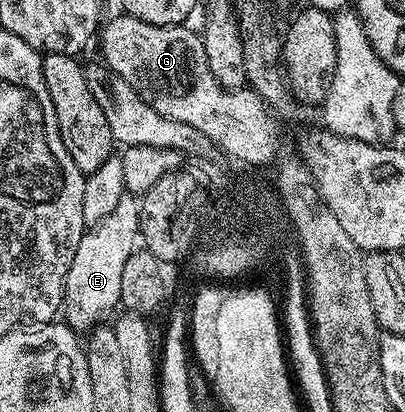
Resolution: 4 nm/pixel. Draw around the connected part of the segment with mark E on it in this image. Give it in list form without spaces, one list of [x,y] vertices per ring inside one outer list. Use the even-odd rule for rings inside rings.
[[[134,195],[124,196],[120,203],[116,203],[116,208],[112,215],[108,215],[108,219],[87,228],[82,234],[80,247],[76,247],[76,255],[72,255],[72,267],[68,267],[68,275],[64,279],[60,310],[65,324],[71,329],[89,331],[109,322],[122,305],[120,282],[124,280],[124,263],[128,255],[134,253],[140,237],[141,213],[139,198]]]

